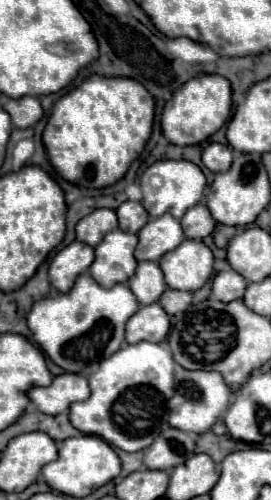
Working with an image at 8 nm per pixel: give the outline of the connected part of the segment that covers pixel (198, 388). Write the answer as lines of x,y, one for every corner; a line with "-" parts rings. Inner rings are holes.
176,367
176,393
172,401
168,401
172,427
186,433
204,433
226,411
228,403
230,403
230,389
220,377
220,373
212,373
212,371
192,373
184,367

